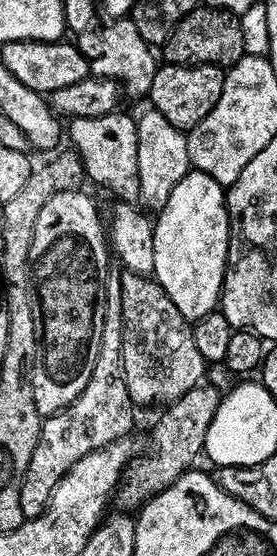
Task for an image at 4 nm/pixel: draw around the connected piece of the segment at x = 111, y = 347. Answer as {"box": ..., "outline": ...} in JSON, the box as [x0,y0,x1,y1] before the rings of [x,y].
{"box":[19,271,135,518],"outline":[[[110,271],[105,278],[105,299],[103,301],[103,330],[101,345],[97,351],[95,370],[91,374],[91,382],[75,398],[71,406],[67,406],[54,416],[44,417],[41,421],[41,437],[35,446],[35,454],[31,454],[31,462],[25,471],[25,477],[19,490],[19,506],[26,518],[40,516],[49,505],[49,499],[57,483],[87,454],[96,448],[105,448],[112,440],[123,440],[130,435],[133,428],[133,411],[135,405],[127,394],[125,375],[123,374],[123,306],[121,305],[121,272]]]}

